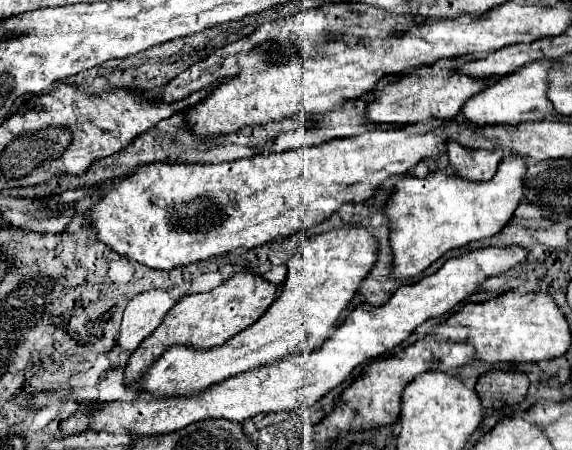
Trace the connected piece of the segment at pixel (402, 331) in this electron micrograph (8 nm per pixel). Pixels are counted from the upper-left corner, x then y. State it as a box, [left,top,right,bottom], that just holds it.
[60,246,526,434]

